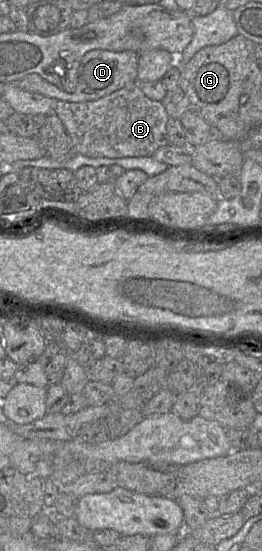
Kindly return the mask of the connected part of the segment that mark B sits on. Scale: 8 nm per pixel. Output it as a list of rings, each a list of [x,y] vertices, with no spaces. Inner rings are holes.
[[[136,81],[95,101],[58,101],[54,113],[63,123],[74,152],[87,157],[114,159],[152,156],[159,148],[168,145],[168,113],[161,101],[146,97]]]

